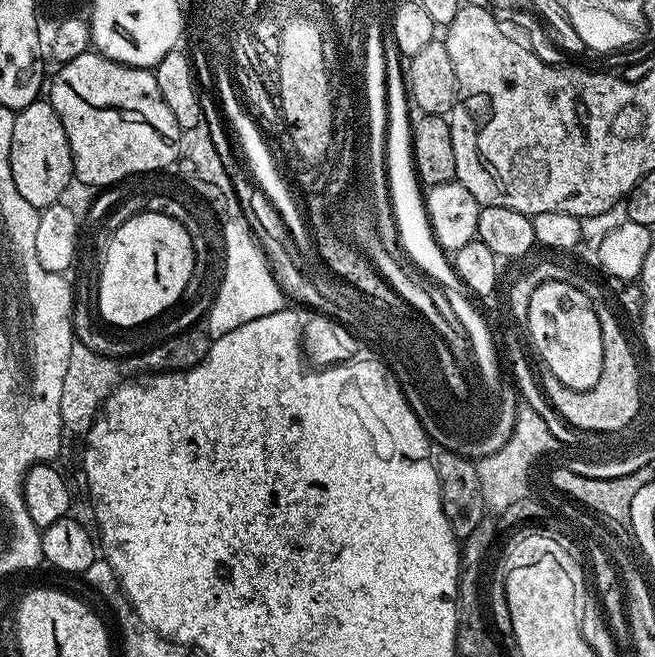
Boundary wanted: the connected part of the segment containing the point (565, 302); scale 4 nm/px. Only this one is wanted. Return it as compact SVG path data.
M544 281L542 282L536 290L529 296L529 308L526 311L526 325L528 324L528 336L527 339L530 341L532 339L532 344L534 347L536 347L536 352L538 355L540 355L540 360L542 363L544 363L543 367L549 372L550 374L554 374L554 378L558 378L558 382L562 382L562 386L566 386L570 390L578 390L579 392L585 392L586 390L590 390L594 386L594 382L598 382L598 374L602 374L602 326L598 326L598 314L596 313L596 304L590 297L586 295L586 293L583 293L580 289L575 289L574 286L568 285L566 282L562 281Z

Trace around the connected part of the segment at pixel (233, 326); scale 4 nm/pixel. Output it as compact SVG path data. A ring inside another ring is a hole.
M224 200L224 208L228 208L228 246L226 247L226 274L218 281L217 292L212 296L212 305L206 313L206 332L215 338L222 334L230 334L230 330L238 330L238 326L246 326L246 322L254 322L254 318L266 318L266 314L274 314L286 307L286 297L280 284L272 277L270 266L250 230L250 222L240 220L240 209L237 200Z

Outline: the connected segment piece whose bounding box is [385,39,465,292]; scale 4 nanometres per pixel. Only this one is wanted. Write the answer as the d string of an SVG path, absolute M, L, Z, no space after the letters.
M389 39L385 47L386 74L386 118L388 128L385 134L385 166L388 175L390 202L393 206L394 222L397 223L398 238L408 259L425 277L437 280L444 292L465 291L465 286L456 275L449 253L441 248L434 238L428 211L424 205L425 189L416 175L414 150L412 149L412 126L414 112L410 107L410 93L406 79L406 60L398 50L398 42Z

